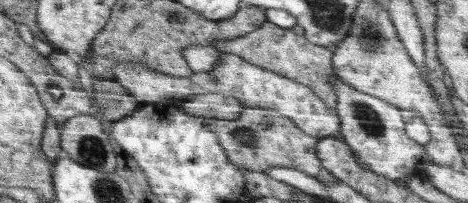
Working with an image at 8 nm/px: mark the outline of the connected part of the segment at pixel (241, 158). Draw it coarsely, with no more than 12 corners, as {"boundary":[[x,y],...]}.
{"boundary":[[249,107],[210,119],[237,167],[296,168],[340,181],[318,157],[319,140],[277,111]]}

